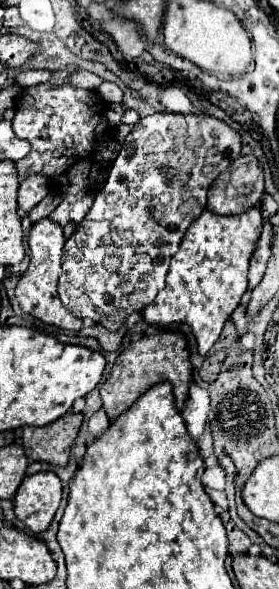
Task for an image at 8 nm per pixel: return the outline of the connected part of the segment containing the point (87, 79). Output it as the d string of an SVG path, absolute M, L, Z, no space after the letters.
M80 70L71 76L69 83L78 88L96 89L96 81L103 80L87 70Z

